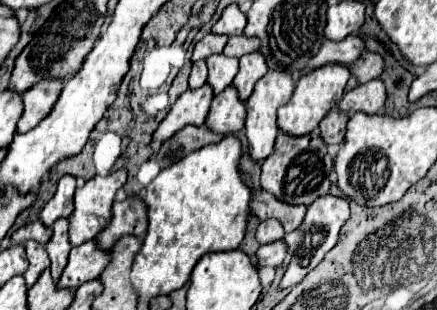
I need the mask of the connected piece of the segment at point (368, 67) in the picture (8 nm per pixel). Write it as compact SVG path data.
M364 52L362 58L350 66L350 70L354 76L358 76L358 82L368 82L384 72L384 58L376 52Z

